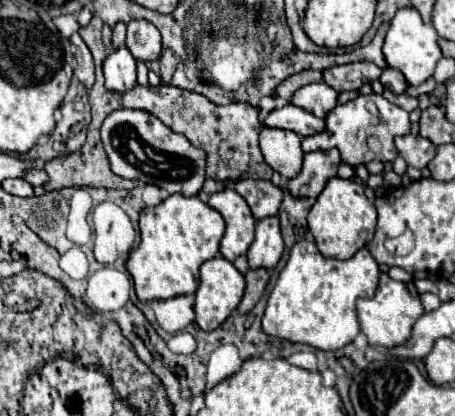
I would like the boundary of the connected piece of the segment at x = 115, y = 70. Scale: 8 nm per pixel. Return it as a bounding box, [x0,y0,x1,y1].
[104,46,136,92]

